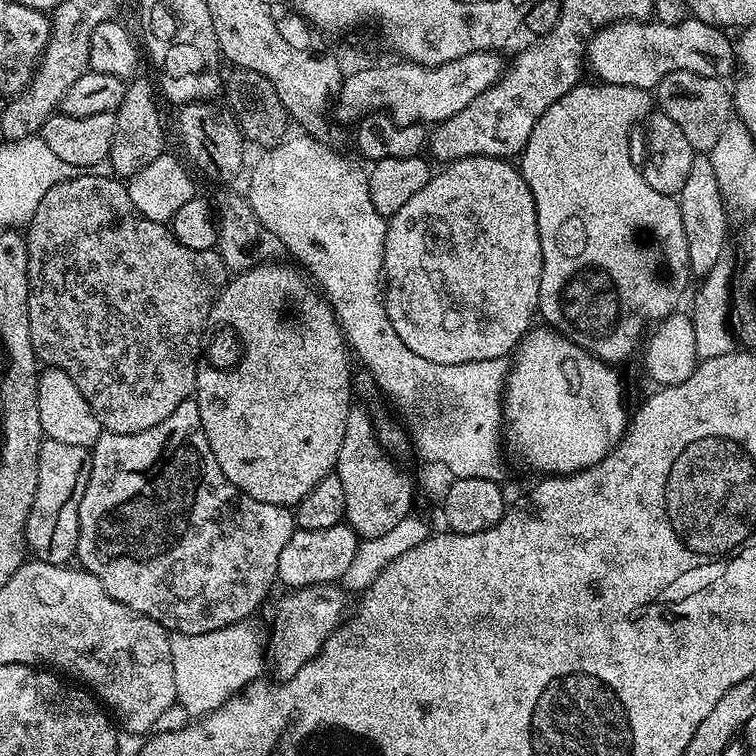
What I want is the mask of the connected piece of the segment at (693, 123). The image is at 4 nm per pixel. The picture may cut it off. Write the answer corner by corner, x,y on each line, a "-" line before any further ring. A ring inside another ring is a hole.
678,70
674,74
666,74
656,83
654,100
659,111
674,118
675,124
681,128
682,134
690,141
690,146
700,154
708,154
728,121
734,116
734,96
723,79
719,76
703,76
686,70

